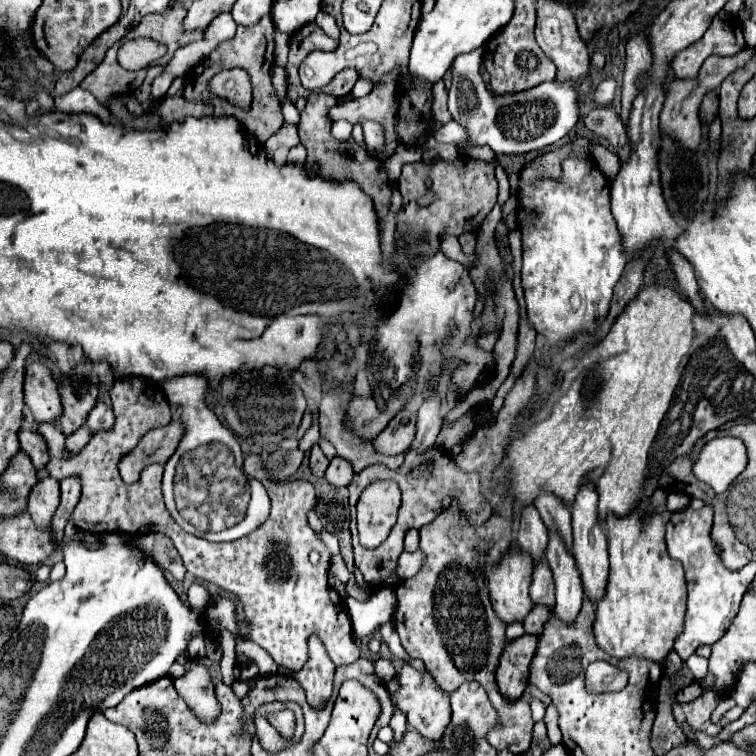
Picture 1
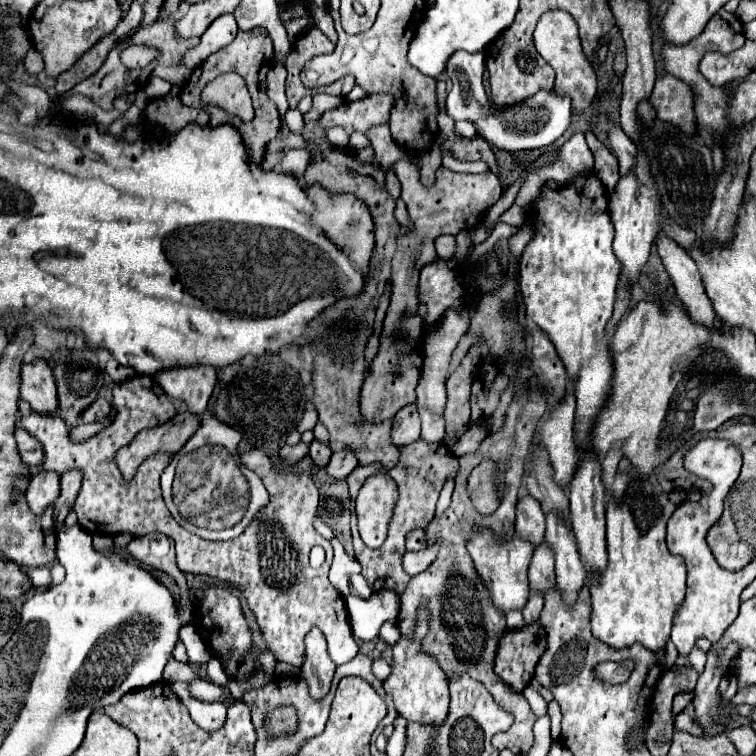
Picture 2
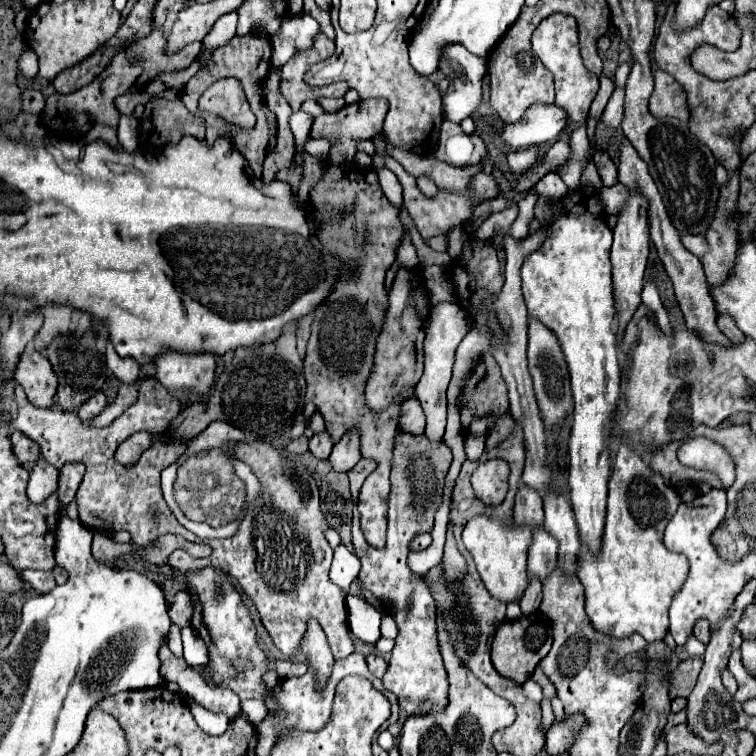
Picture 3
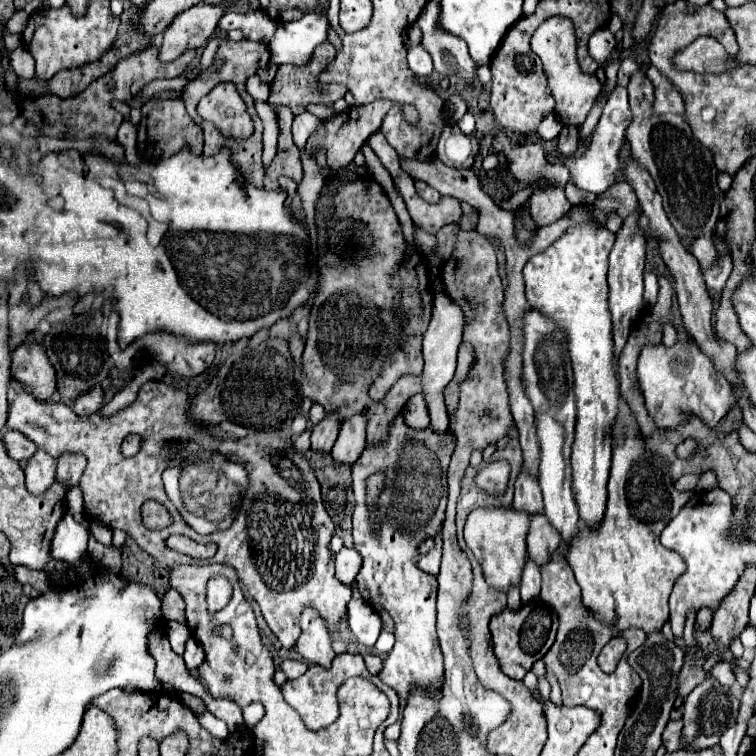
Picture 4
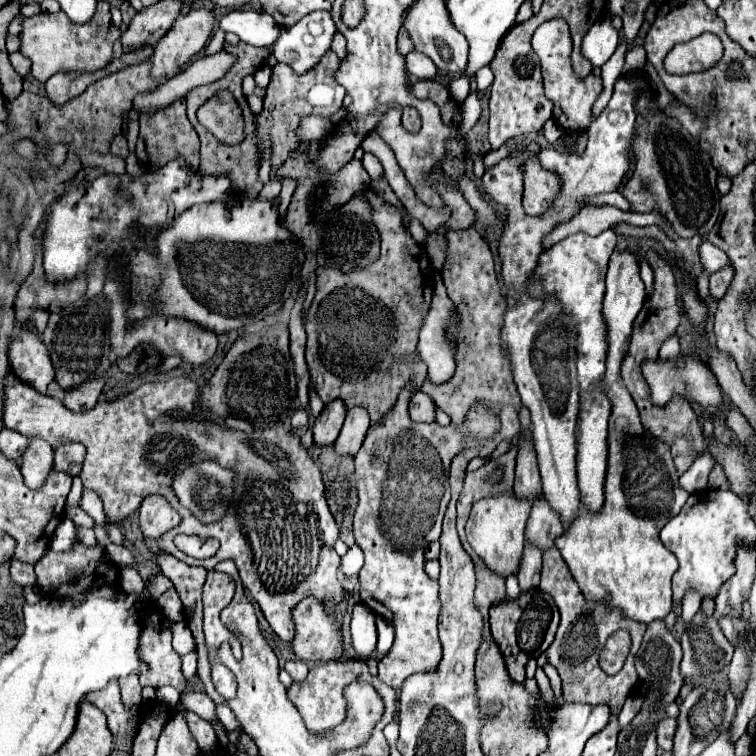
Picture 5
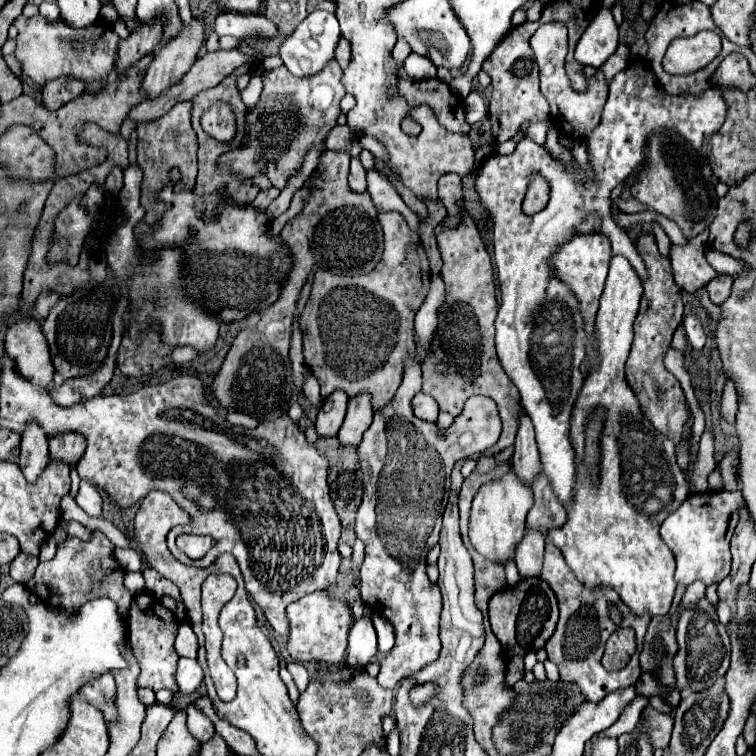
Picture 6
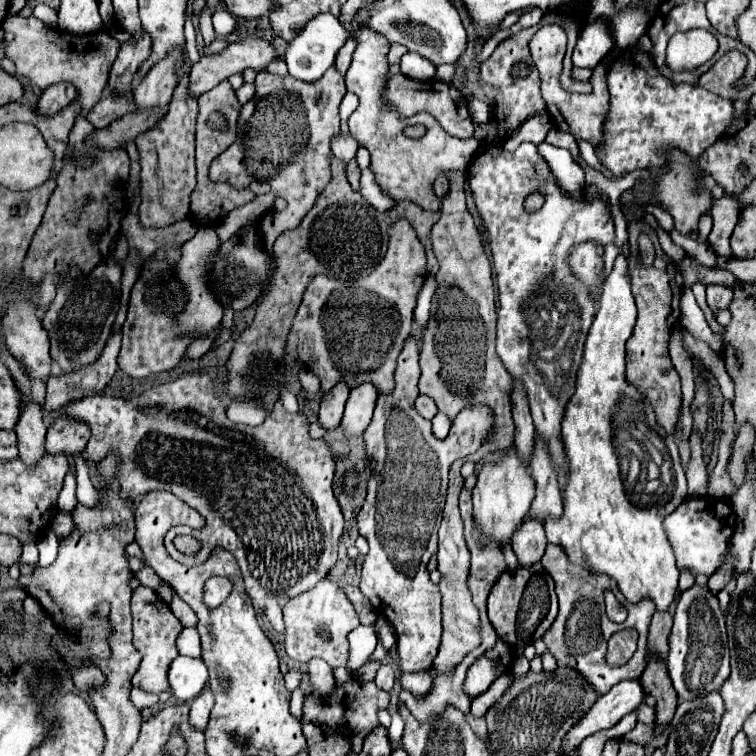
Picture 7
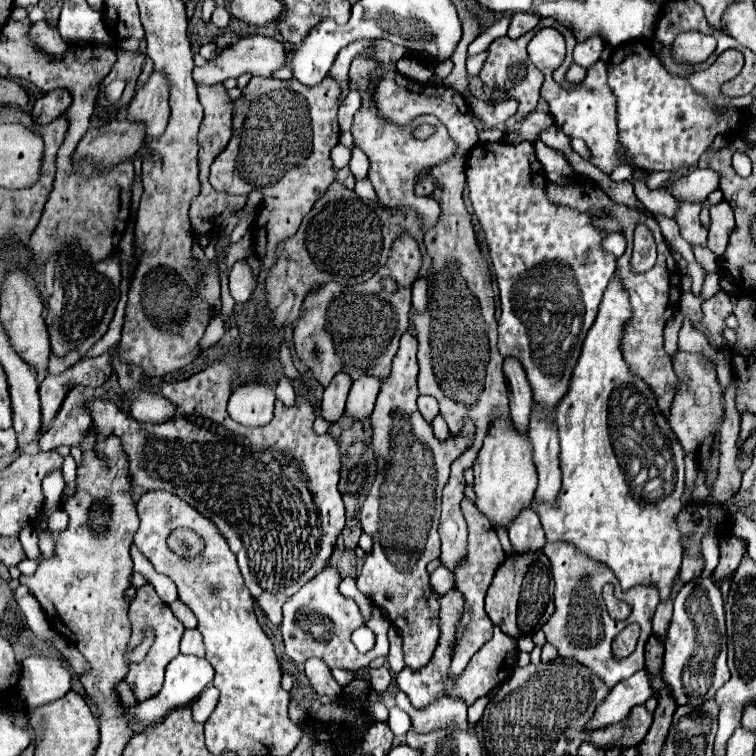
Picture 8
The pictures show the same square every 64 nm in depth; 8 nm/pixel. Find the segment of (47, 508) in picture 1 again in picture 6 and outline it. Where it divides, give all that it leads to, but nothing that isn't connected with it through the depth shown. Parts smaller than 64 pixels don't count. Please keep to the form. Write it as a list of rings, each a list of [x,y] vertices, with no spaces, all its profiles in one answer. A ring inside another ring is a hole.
[[[30,424],[22,434],[20,458],[18,458],[24,478],[30,484],[34,484],[40,472],[48,466],[48,460],[50,460],[50,452],[48,452],[48,438],[44,430],[36,424]]]

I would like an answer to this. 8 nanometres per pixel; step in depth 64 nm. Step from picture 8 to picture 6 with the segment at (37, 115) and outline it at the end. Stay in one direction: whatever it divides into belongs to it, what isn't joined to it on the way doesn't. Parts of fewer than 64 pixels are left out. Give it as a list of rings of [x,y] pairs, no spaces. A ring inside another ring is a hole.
[[[60,76],[56,80],[50,80],[44,86],[42,98],[44,98],[46,108],[58,110],[62,104],[78,98],[84,90],[86,90],[86,84],[82,80],[76,80],[72,76]]]

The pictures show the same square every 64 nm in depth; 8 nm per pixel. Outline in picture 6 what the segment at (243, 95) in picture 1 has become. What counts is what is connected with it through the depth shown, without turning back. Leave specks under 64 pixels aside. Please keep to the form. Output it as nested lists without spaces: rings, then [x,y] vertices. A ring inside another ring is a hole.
[[[224,102],[212,104],[212,108],[208,108],[204,112],[204,116],[200,118],[200,124],[202,124],[204,132],[208,132],[212,138],[216,138],[220,142],[228,144],[236,136],[236,116],[234,116],[232,108],[228,108],[228,104],[224,104]]]

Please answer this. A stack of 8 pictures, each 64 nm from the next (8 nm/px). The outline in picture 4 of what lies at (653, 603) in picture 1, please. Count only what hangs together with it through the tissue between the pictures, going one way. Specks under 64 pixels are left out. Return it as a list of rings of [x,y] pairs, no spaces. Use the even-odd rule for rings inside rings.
[[[628,414],[628,430],[626,430],[626,416],[616,420],[612,448],[614,448],[614,464],[608,480],[606,514],[596,530],[582,526],[580,534],[570,542],[572,546],[568,548],[566,558],[574,570],[576,582],[582,588],[584,606],[600,622],[608,626],[616,626],[620,632],[626,628],[640,628],[646,634],[652,634],[652,632],[660,632],[662,626],[668,622],[668,596],[676,580],[684,574],[684,560],[680,560],[676,552],[660,544],[660,532],[688,502],[690,494],[678,492],[668,474],[668,466],[658,456],[646,454],[644,440],[638,434],[638,424],[632,414]]]

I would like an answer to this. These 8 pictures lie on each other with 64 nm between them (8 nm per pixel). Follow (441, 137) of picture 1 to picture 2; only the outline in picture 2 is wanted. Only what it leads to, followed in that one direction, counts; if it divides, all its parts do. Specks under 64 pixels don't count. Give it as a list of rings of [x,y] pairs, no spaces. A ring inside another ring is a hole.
[[[454,122],[454,134],[460,136],[460,138],[474,138],[476,130],[468,122]]]

